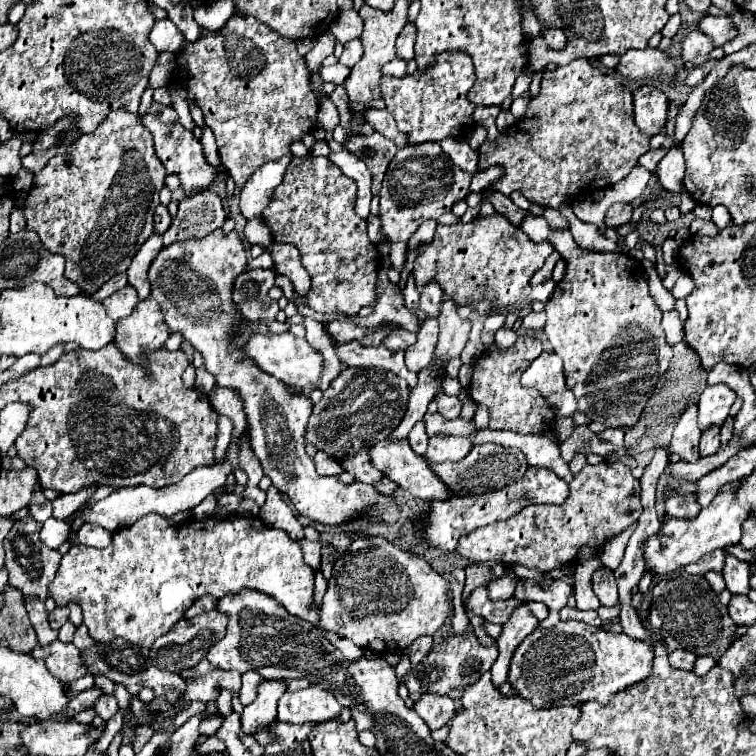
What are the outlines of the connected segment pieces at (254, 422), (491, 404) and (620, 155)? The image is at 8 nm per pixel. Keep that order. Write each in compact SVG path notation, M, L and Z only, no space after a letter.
M218 229L204 239L174 243L162 249L150 265L148 279L152 285L152 299L158 301L170 333L180 333L202 353L204 369L214 375L216 385L228 387L240 395L252 451L262 463L264 475L272 479L272 485L278 491L284 491L292 499L298 513L324 525L342 525L348 517L376 505L370 515L378 515L386 523L392 523L398 517L398 511L390 497L382 495L382 499L374 503L374 489L370 485L358 481L346 485L336 477L320 477L316 473L312 459L304 451L304 429L312 413L310 397L304 391L294 391L268 373L262 373L254 361L242 357L242 349L250 337L270 333L262 321L254 323L244 319L238 305L232 301L234 279L246 271L246 267L244 243L236 231L222 233Z
M518 335L518 341L506 349L500 351L494 345L486 347L478 359L474 361L474 373L468 387L468 395L478 403L488 407L490 413L490 429L508 429L514 433L546 433L554 425L554 411L544 401L544 397L538 391L522 389L520 375L524 369L542 353L542 343L530 335Z
M574 59L564 67L544 71L540 95L530 101L524 119L502 131L494 143L484 143L478 149L478 155L480 169L490 165L504 167L504 177L492 183L496 191L502 191L504 195L520 191L528 201L556 209L560 203L576 199L578 193L588 193L600 187L606 189L624 179L636 165L638 157L648 151L648 141L650 137L634 125L632 93L618 81L618 77L594 69L588 59Z

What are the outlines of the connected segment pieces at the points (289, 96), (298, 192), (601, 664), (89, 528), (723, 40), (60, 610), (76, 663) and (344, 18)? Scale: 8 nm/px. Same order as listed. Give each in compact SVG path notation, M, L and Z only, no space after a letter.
M230 17L218 31L218 37L200 37L196 43L184 41L176 53L174 79L182 81L188 89L188 101L194 99L200 105L204 121L216 137L222 165L240 189L264 163L292 155L290 145L312 131L316 123L318 103L310 89L310 71L304 57L298 55L296 43L254 21L254 17Z
M310 157L298 165L288 165L284 173L284 181L276 187L272 203L262 213L264 223L270 227L274 241L292 243L298 247L302 265L312 277L312 287L308 293L308 303L318 313L346 313L358 315L358 311L366 305L376 305L376 281L378 281L378 265L376 245L366 235L366 219L356 215L356 183L346 177L340 167L336 167L328 157Z
M560 621L552 629L536 629L530 633L516 649L512 663L510 663L510 675L508 681L518 691L520 697L528 699L534 707L564 707L564 705L578 705L584 701L598 701L606 705L610 697L638 681L644 681L652 671L652 659L654 659L654 647L650 641L638 641L624 633L610 633L600 627L584 627L580 621Z
M82 525L76 533L70 535L70 543L72 545L90 545L90 547L96 547L96 549L104 549L106 545L110 545L110 537L114 537L114 531L108 531L108 529L102 529L98 525Z
M704 15L700 19L700 25L698 27L700 27L700 31L704 31L714 41L716 47L726 45L728 41L732 41L738 35L738 31L732 25L732 19L728 15L720 15L720 17Z
M56 607L52 613L48 613L48 621L52 629L60 629L62 623L68 619L68 607Z
M54 641L48 647L36 645L32 651L34 659L44 659L48 671L64 685L68 687L76 679L86 675L86 665L82 665L80 651L72 643Z
M354 9L338 13L334 23L330 25L330 31L336 35L336 39L340 43L346 43L350 39L358 39L362 35L362 29L364 29L364 21Z

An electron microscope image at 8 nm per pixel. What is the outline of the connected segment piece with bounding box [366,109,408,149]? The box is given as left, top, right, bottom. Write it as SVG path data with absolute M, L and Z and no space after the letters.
M368 109L366 121L368 121L380 135L384 135L384 137L390 139L390 141L394 141L398 149L406 147L406 143L408 143L408 141L406 141L406 133L400 133L400 131L396 129L394 117L392 117L386 109L382 109L382 111L378 111L378 109Z

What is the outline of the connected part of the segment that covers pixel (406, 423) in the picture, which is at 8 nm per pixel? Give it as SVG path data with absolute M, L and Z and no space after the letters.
M422 369L418 373L418 383L416 387L410 389L410 399L408 399L408 407L406 413L398 425L398 429L394 429L394 433L390 433L390 437L386 437L388 441L398 441L398 437L408 437L410 429L422 419L422 415L428 409L430 399L436 395L436 377L430 369Z

